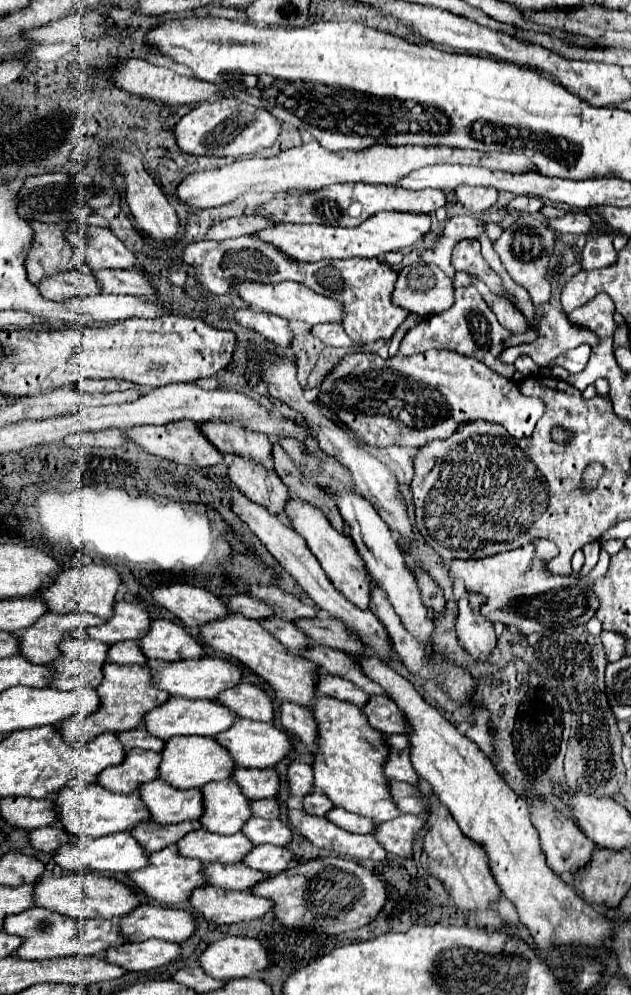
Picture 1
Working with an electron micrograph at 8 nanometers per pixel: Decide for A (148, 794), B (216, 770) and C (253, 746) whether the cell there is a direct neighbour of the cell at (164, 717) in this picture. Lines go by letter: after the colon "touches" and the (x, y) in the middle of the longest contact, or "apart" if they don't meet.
A: apart
B: touches (190, 735)
C: touches (227, 728)

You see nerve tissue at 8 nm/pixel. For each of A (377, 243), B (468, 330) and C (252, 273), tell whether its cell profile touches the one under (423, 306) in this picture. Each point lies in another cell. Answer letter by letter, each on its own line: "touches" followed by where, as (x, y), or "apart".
A: apart
B: touches (446, 309)
C: touches (392, 301)

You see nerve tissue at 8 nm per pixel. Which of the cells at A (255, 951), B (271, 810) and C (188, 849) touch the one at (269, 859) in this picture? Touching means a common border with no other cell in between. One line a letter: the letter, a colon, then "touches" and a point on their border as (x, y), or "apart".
A: apart
B: apart
C: touches (246, 853)

